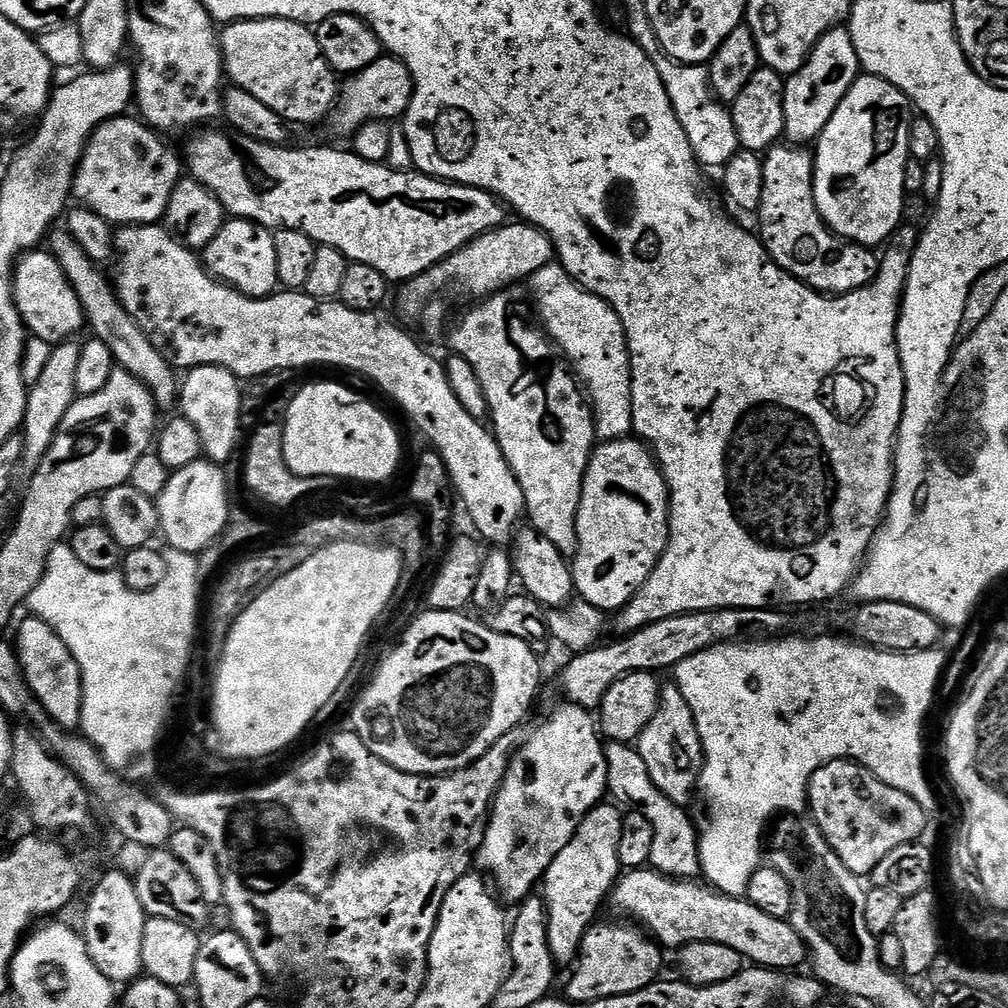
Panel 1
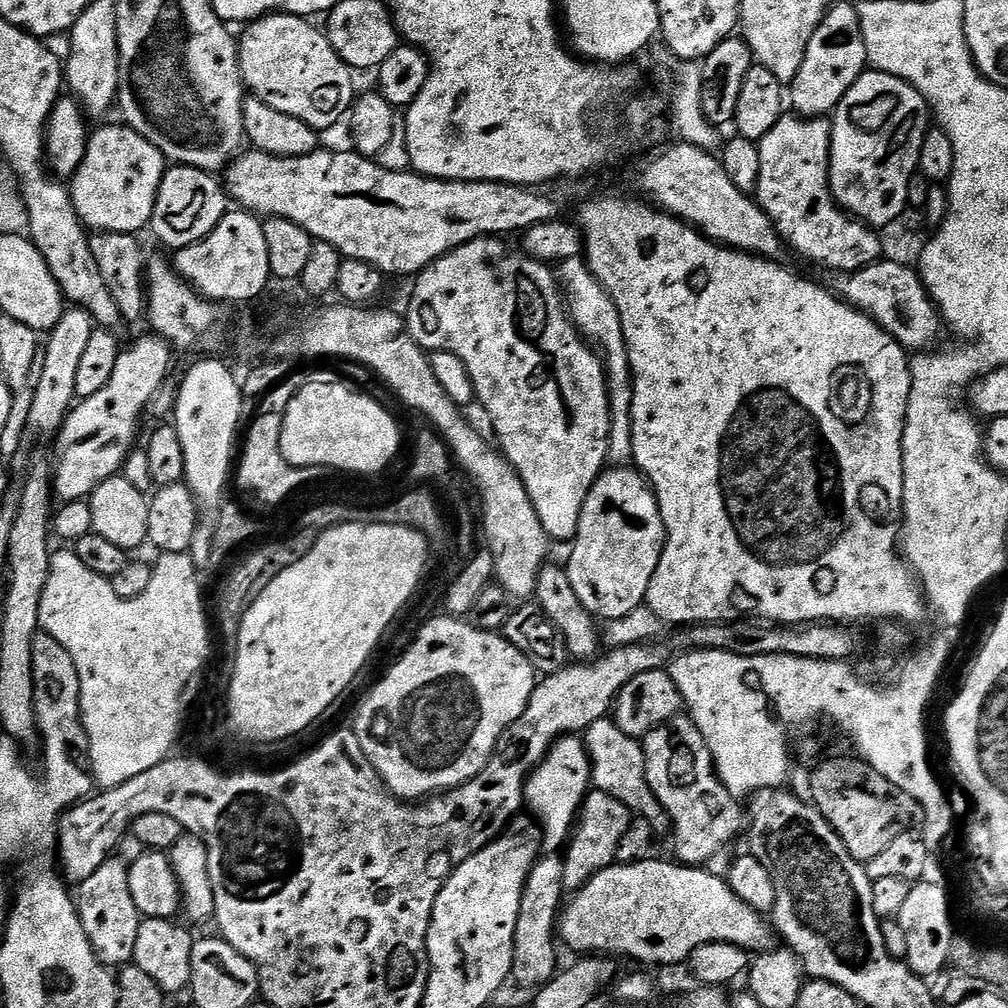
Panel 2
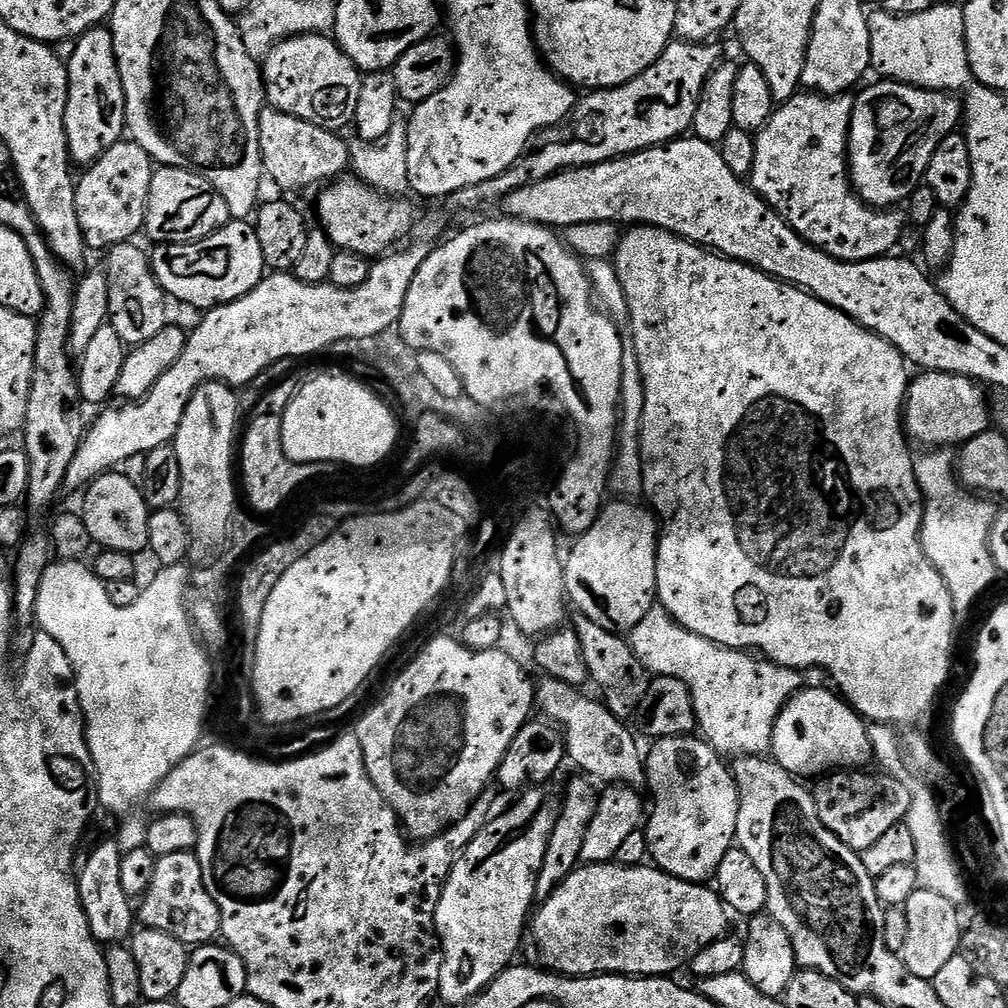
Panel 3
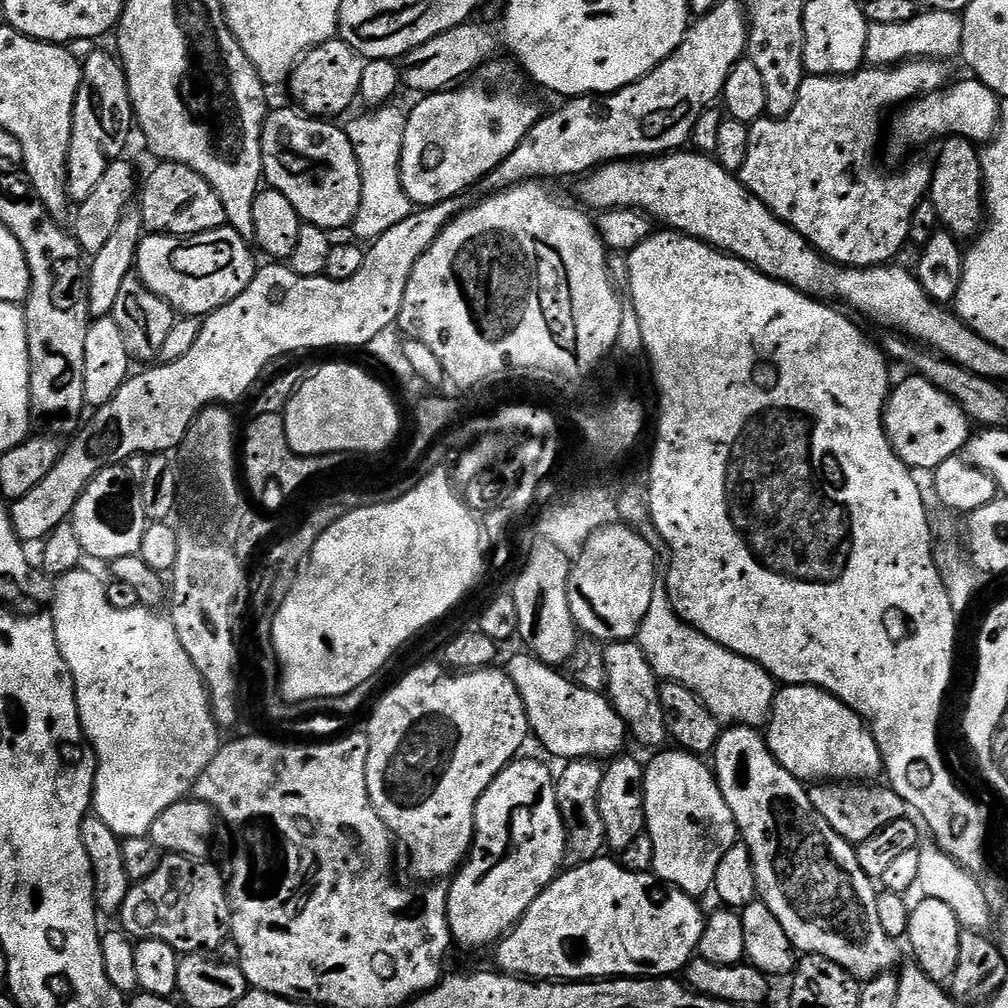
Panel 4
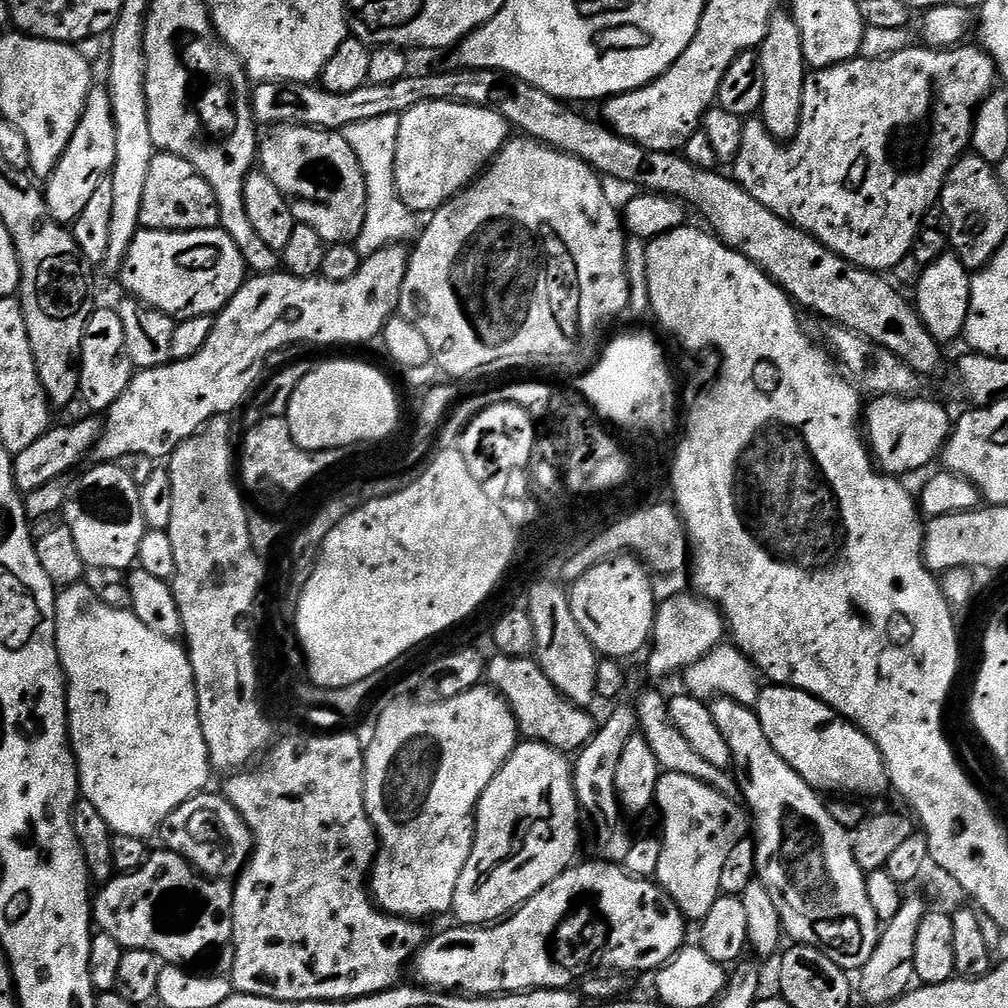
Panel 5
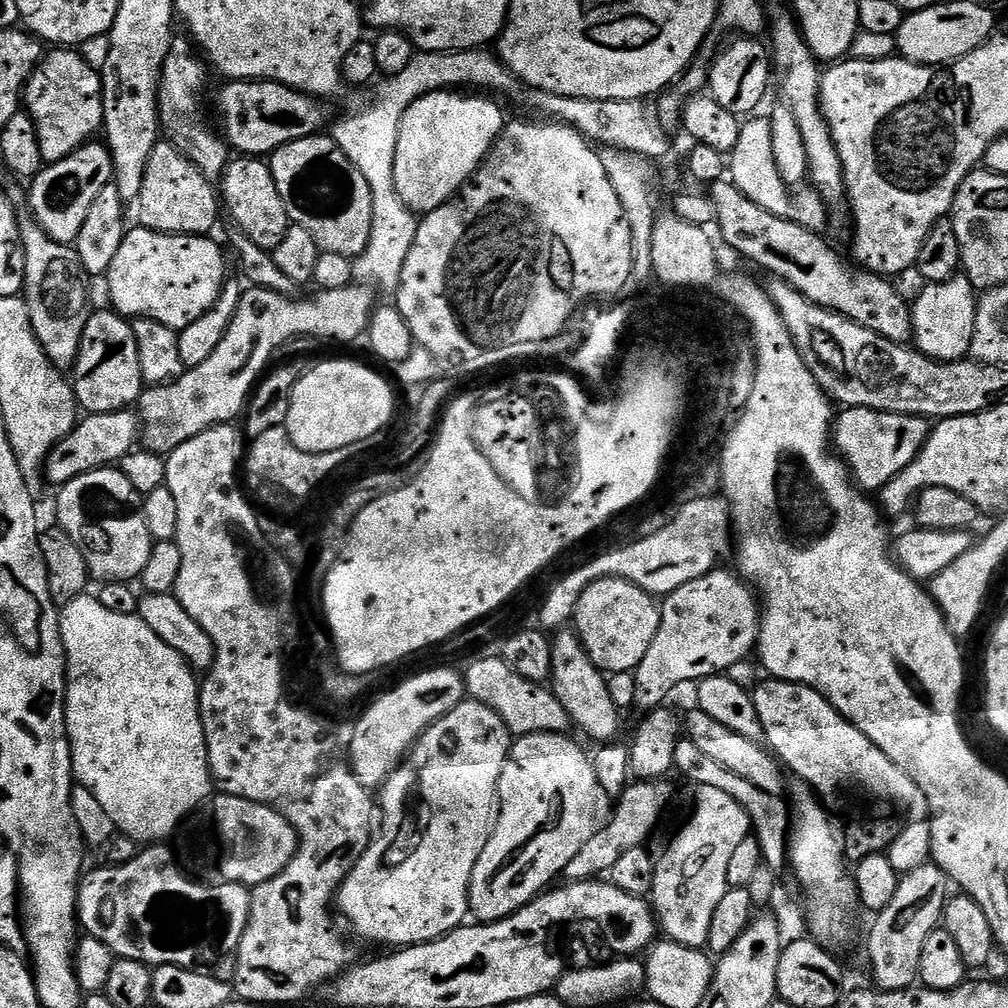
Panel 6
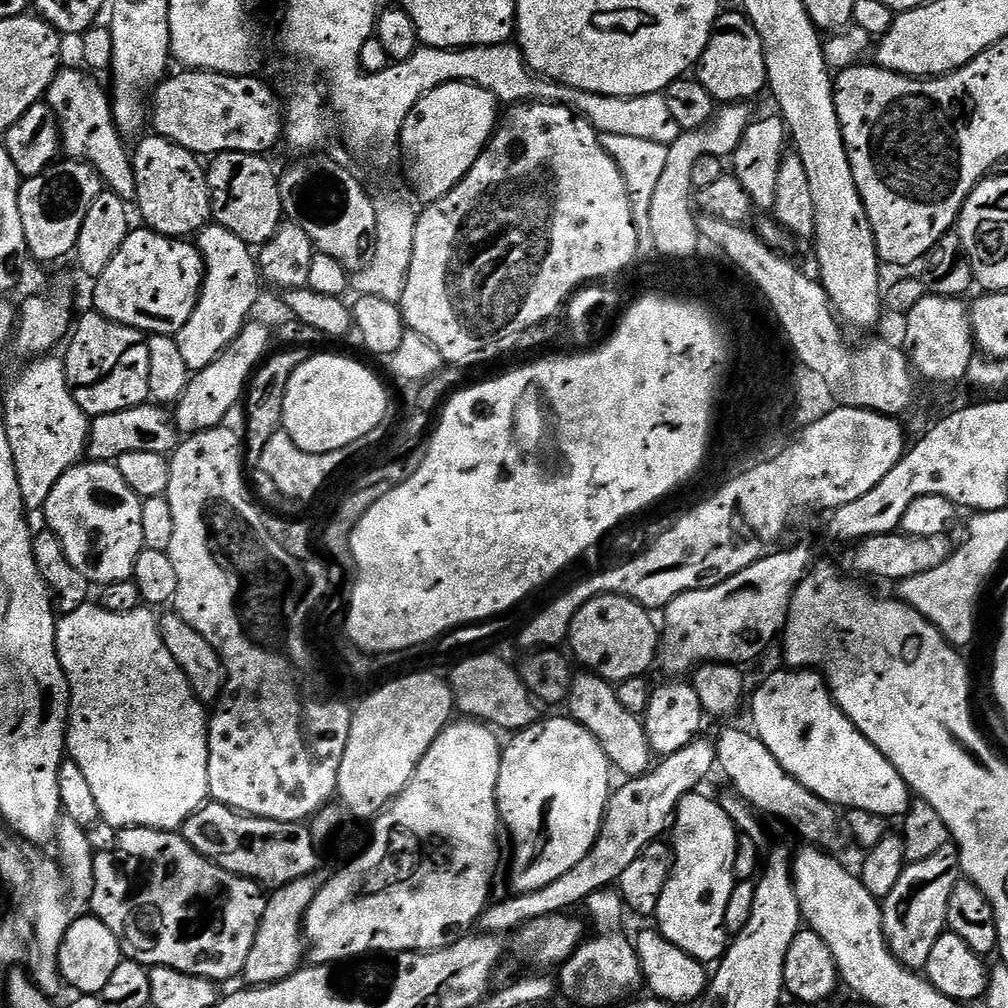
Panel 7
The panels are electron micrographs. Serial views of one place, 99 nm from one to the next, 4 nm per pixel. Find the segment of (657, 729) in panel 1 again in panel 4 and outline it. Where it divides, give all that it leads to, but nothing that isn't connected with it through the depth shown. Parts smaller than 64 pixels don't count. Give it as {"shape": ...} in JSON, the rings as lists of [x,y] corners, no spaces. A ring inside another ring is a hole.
{"shape":[[[657,751],[653,755],[656,757],[647,761],[644,770],[646,834],[654,842],[651,871],[664,883],[673,884],[694,897],[704,898],[704,895],[712,892],[714,870],[718,870],[722,854],[726,854],[726,850],[738,842],[736,819],[722,794],[715,771],[709,765],[707,768],[705,761],[691,752],[668,751]]]}

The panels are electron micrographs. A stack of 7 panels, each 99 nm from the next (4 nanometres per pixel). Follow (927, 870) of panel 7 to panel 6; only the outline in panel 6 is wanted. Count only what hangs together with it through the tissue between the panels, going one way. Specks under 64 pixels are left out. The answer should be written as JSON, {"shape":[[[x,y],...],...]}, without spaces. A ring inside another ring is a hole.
{"shape":[[[933,863],[905,873],[900,879],[890,904],[877,913],[868,936],[868,960],[872,963],[875,987],[881,992],[897,992],[913,987],[919,981],[922,949],[929,934],[936,931],[943,919],[950,891],[947,875]]]}

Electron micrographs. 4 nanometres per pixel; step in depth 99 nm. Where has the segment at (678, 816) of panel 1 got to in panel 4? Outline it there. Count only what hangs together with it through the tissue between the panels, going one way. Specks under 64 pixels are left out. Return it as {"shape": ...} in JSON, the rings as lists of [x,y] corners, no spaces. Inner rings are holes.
{"shape":[[[531,654],[516,656],[509,664],[506,664],[506,671],[518,694],[524,703],[528,727],[533,737],[540,739],[540,744],[552,756],[557,756],[560,762],[570,760],[583,760],[585,758],[607,758],[615,757],[623,753],[624,736],[626,740],[626,729],[622,718],[612,708],[612,701],[604,692],[586,690],[582,685],[576,683],[575,679],[563,676],[563,671],[557,670],[551,664],[543,664]]]}

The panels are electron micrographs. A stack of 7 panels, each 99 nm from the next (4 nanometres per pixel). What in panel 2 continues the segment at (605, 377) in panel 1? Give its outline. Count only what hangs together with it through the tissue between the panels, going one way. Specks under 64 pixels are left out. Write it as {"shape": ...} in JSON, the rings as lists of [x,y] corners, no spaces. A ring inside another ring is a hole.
{"shape":[[[583,255],[566,258],[558,265],[558,279],[569,316],[580,335],[598,349],[608,373],[610,398],[610,442],[608,458],[613,465],[624,466],[634,456],[634,370],[628,357],[628,338],[622,334],[622,318],[612,296],[598,282],[596,273],[588,269]]]}

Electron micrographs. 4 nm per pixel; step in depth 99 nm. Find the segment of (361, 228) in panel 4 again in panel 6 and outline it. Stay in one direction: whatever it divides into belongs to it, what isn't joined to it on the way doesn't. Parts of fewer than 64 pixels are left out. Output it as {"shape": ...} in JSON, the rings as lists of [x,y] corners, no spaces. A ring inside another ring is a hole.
{"shape":[[[467,48],[461,52],[433,52],[432,69],[428,76],[412,76],[401,74],[393,76],[388,84],[377,83],[376,97],[372,104],[365,106],[361,112],[353,116],[344,116],[330,128],[332,140],[358,166],[362,178],[370,185],[370,198],[374,202],[374,218],[370,226],[370,242],[366,242],[366,250],[352,260],[352,279],[373,289],[395,293],[400,287],[402,266],[406,266],[406,254],[410,254],[410,246],[414,246],[416,231],[420,225],[417,213],[406,206],[406,202],[398,194],[398,186],[394,182],[394,162],[398,150],[398,126],[402,126],[402,114],[412,105],[418,96],[426,96],[430,92],[451,89],[451,84],[469,84],[472,88],[490,88],[494,92],[505,92],[508,96],[516,96],[522,91],[522,85],[516,75],[502,63],[495,51],[484,48]]]}

